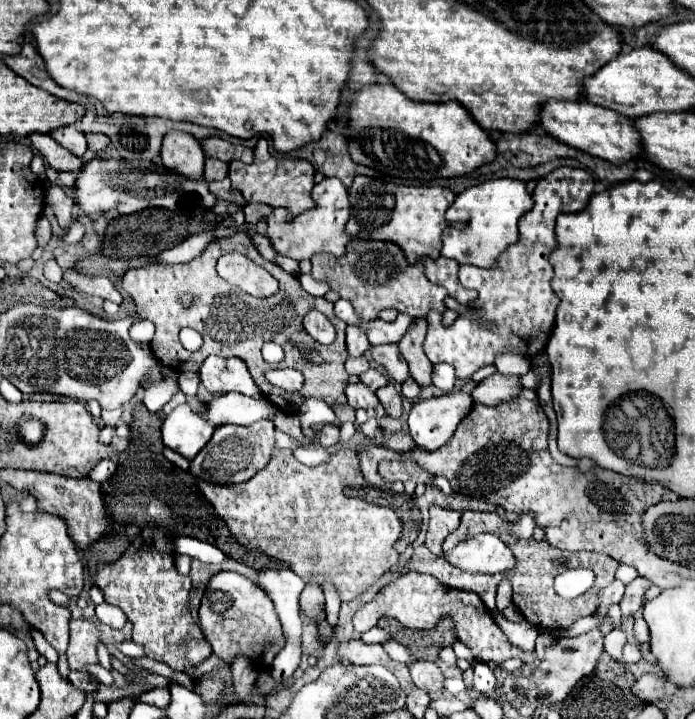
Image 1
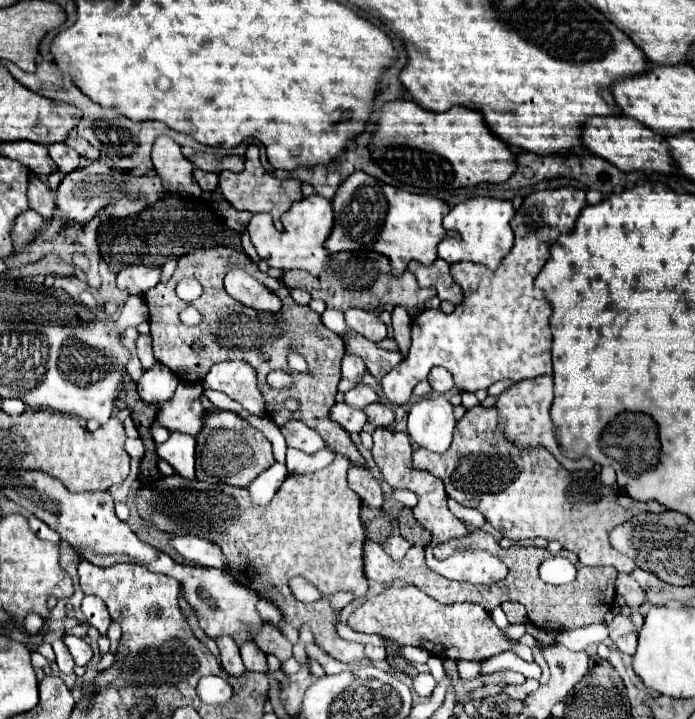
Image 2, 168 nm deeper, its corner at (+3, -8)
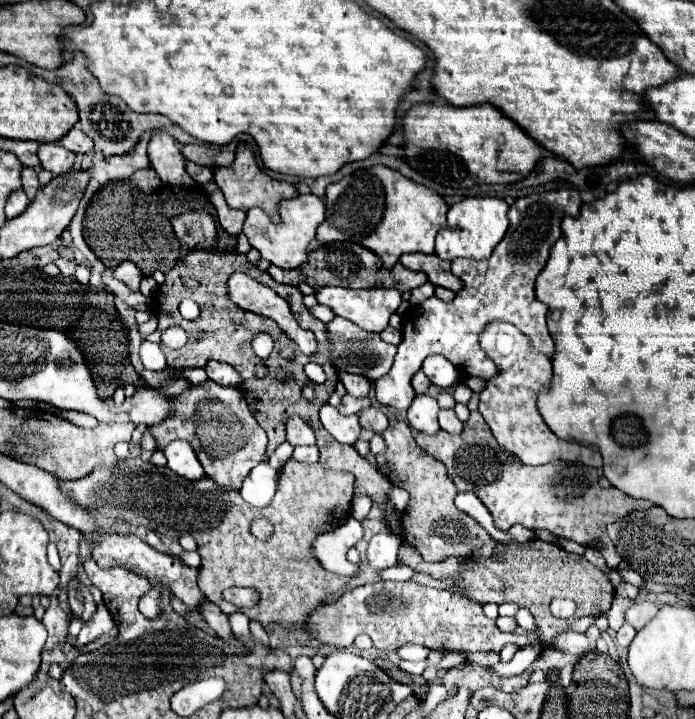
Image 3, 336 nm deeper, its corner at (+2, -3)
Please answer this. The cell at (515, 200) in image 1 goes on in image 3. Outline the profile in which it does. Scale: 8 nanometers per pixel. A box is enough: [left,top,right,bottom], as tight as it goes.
[435,198,509,260]

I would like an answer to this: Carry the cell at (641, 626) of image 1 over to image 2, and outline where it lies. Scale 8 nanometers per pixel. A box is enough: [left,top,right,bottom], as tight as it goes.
[616,635,636,655]

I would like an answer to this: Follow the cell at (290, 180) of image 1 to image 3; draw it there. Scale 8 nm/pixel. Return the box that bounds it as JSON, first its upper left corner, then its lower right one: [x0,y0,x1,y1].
[213,142,283,223]

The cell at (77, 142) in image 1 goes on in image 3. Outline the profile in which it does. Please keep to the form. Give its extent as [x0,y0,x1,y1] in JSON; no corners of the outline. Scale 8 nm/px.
[39,144,75,176]

